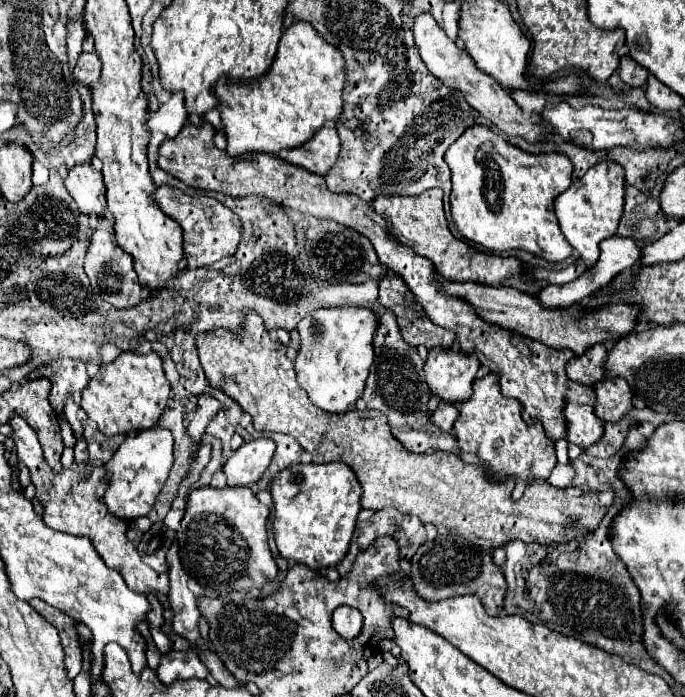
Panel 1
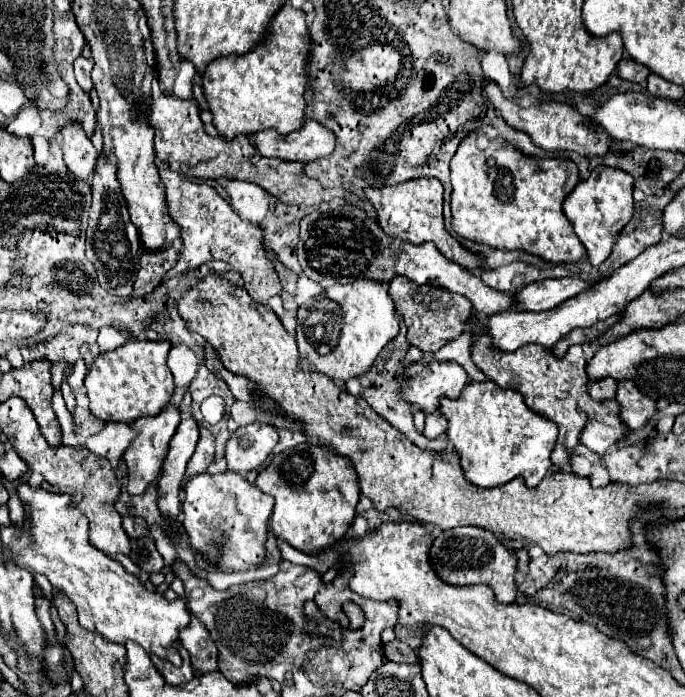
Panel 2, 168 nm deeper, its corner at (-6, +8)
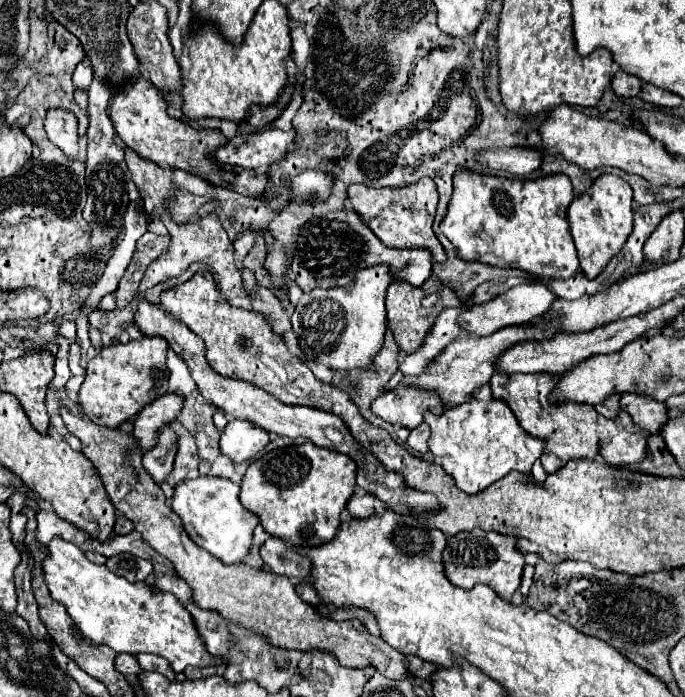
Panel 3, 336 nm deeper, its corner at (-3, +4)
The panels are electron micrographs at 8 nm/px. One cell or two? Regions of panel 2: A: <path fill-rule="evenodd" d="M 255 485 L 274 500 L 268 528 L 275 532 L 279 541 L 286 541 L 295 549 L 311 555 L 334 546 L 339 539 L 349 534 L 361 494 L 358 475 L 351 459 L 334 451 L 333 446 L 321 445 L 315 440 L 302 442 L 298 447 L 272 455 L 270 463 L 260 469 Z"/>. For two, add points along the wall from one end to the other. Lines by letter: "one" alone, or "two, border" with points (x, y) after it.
A: one

